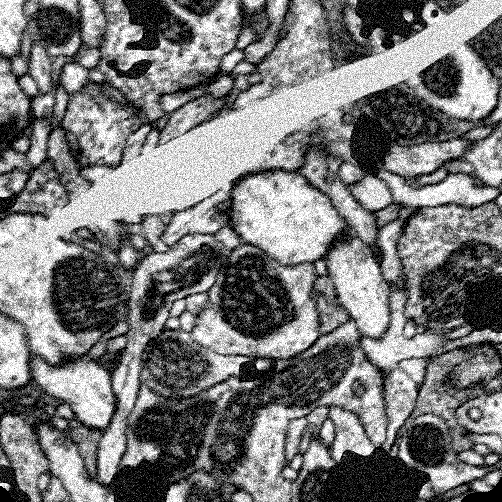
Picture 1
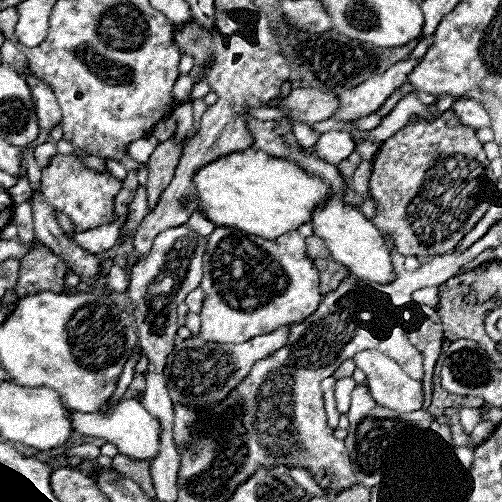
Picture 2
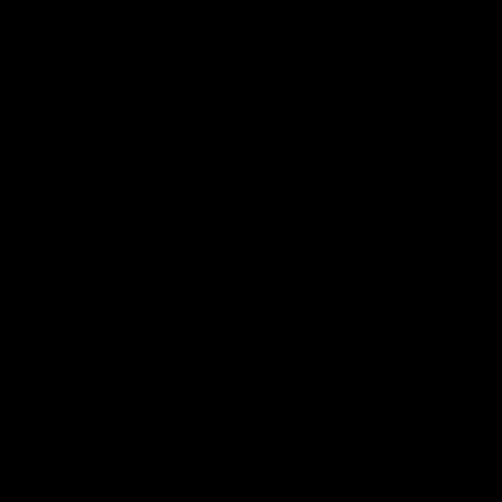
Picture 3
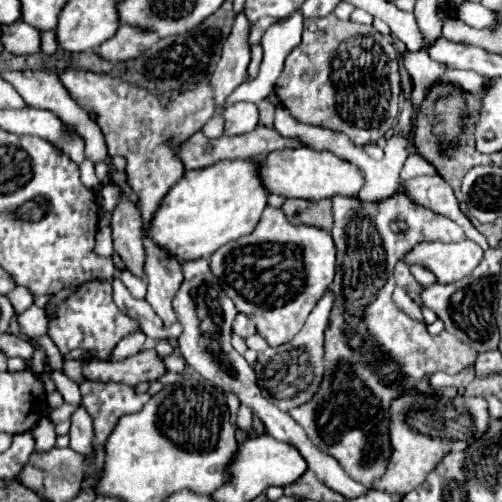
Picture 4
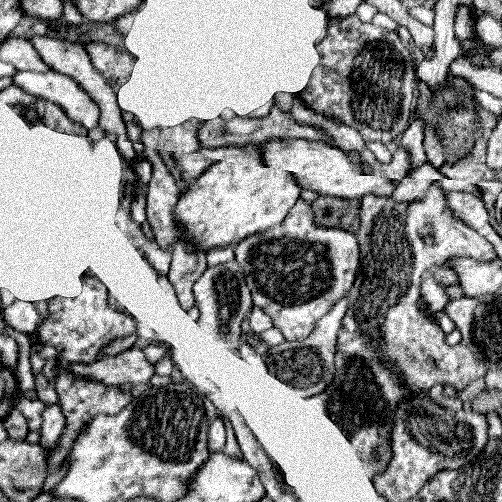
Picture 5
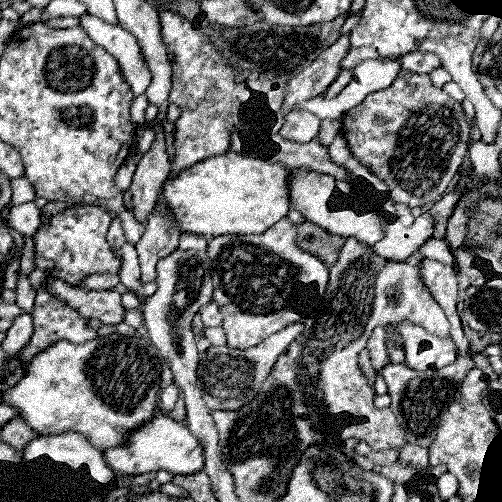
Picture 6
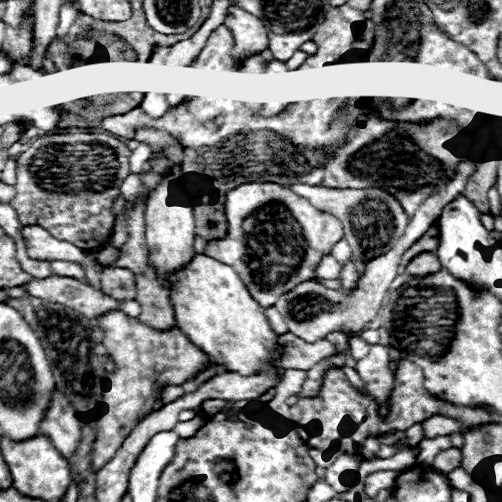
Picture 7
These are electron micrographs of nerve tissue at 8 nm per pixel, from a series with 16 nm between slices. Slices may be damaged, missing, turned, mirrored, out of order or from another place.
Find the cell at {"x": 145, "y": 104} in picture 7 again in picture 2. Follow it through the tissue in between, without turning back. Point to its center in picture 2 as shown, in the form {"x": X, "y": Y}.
{"x": 429, "y": 297}

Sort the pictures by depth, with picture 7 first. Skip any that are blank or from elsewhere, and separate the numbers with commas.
7, 5, 6, 4, 1, 2

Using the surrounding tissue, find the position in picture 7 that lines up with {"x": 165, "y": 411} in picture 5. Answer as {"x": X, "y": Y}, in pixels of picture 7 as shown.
{"x": 412, "y": 325}

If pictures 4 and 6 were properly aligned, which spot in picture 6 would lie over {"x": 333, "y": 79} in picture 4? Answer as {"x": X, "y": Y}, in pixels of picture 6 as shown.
{"x": 401, "y": 134}

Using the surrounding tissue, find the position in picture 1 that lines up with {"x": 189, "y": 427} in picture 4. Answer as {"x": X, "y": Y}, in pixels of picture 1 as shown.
{"x": 76, "y": 297}

